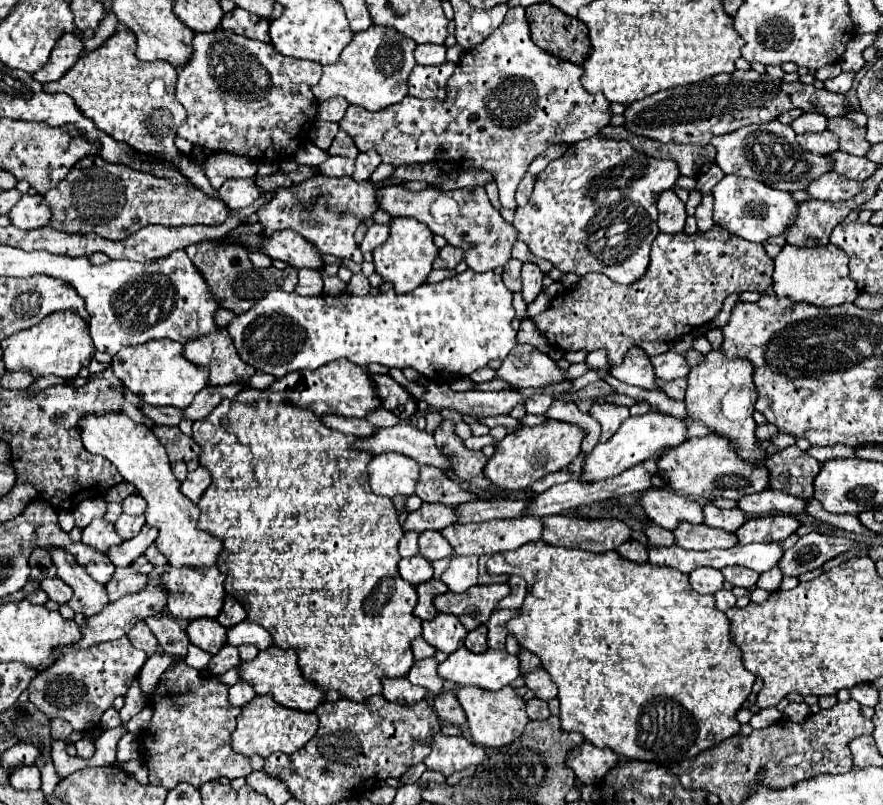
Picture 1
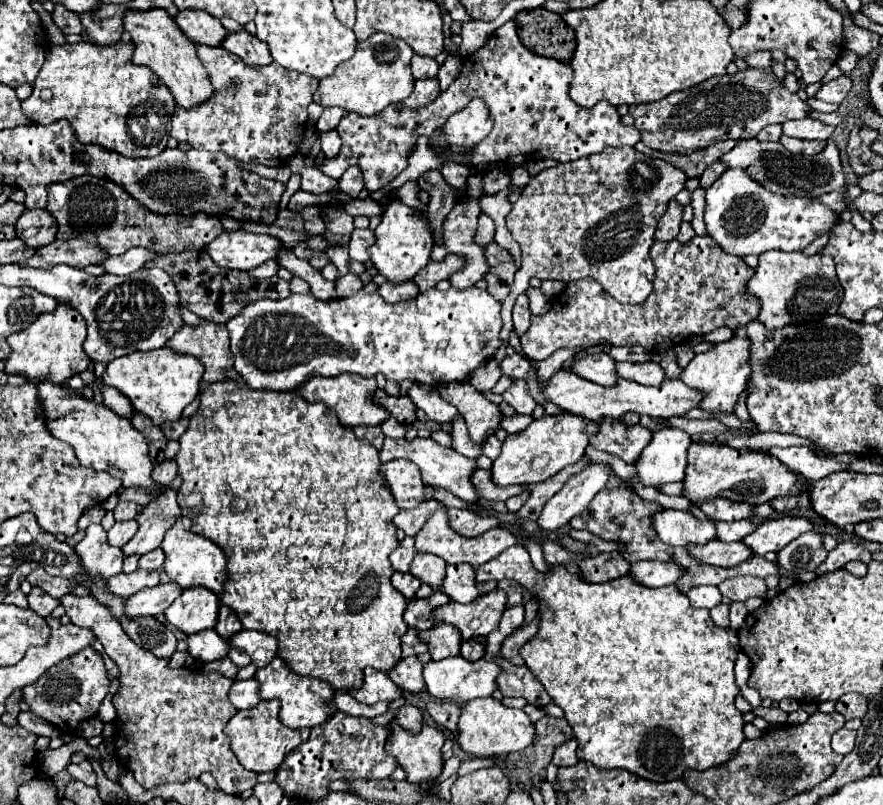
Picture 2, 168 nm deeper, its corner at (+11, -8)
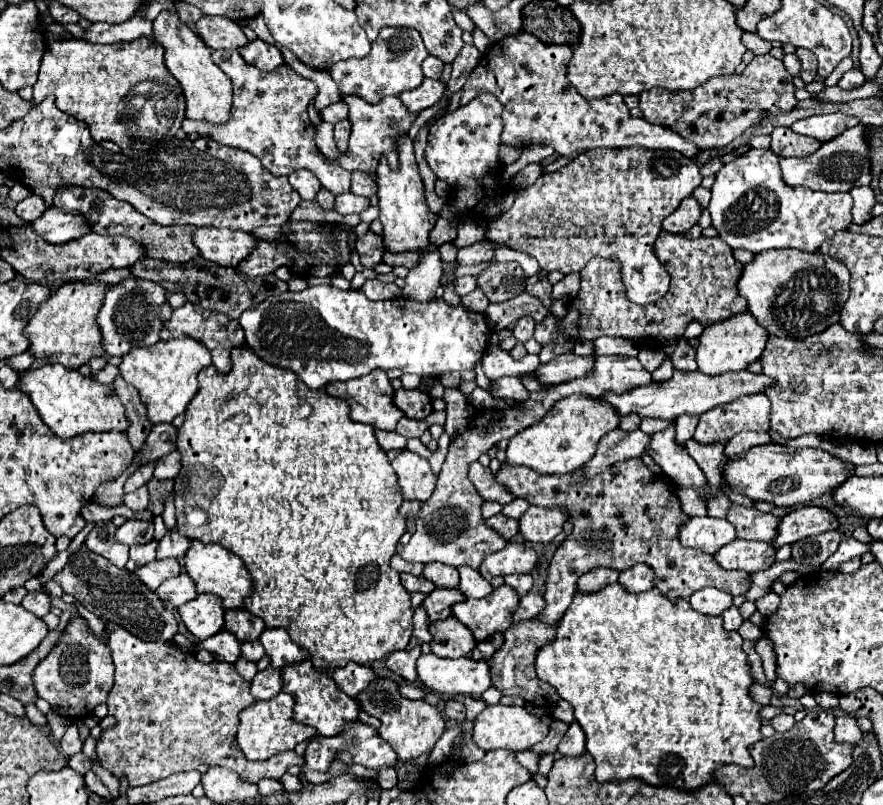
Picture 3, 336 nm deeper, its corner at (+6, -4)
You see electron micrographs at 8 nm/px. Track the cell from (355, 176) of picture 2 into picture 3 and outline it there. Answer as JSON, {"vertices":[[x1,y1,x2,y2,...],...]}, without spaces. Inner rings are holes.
{"vertices":[[353,172,353,176,351,176,351,192,357,194,357,196,371,198,377,192,373,176,369,176,365,172]]}

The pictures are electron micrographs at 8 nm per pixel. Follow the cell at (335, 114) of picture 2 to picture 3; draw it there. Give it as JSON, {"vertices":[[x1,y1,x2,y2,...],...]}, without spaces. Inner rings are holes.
{"vertices":[[343,100,327,106,321,110,321,118,329,124,337,124,339,120,345,120,347,118,347,104]]}

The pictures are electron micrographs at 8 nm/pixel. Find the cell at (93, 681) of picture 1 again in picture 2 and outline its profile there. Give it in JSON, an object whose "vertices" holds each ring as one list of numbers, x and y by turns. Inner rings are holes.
{"vertices":[[84,648,84,652,78,652,76,656,64,660,64,664,48,670,44,676,40,676,40,680,36,680,36,684,28,684,28,688,24,688,24,702,30,704,30,712,56,726,62,734,68,734,76,732,84,718,98,714,108,688,110,680,106,678,102,656,94,648]]}

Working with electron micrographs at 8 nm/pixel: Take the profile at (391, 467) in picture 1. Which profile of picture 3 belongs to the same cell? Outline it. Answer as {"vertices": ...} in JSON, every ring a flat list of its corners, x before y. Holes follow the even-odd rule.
{"vertices":[[403,450,391,464,399,476,399,488,405,500,425,502,433,494,437,476,431,472,425,458,417,456,415,452]]}

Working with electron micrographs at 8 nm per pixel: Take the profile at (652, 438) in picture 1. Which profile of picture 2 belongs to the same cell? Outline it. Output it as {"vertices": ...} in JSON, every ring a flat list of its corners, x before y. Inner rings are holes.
{"vertices":[[592,464,580,474,572,476,564,488,552,496,536,524,542,532,552,532,564,524,568,524,576,514,588,508,590,500,604,488,610,478,610,468,604,464]]}

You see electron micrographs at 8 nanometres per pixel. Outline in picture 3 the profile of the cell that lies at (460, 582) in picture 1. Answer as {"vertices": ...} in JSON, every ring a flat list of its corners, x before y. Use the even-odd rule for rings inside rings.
{"vertices":[[461,566,457,568,459,570,459,576,461,576,461,582,459,582,459,590,467,596,467,598,485,598,493,592,491,584,473,568,467,568,467,566]]}

